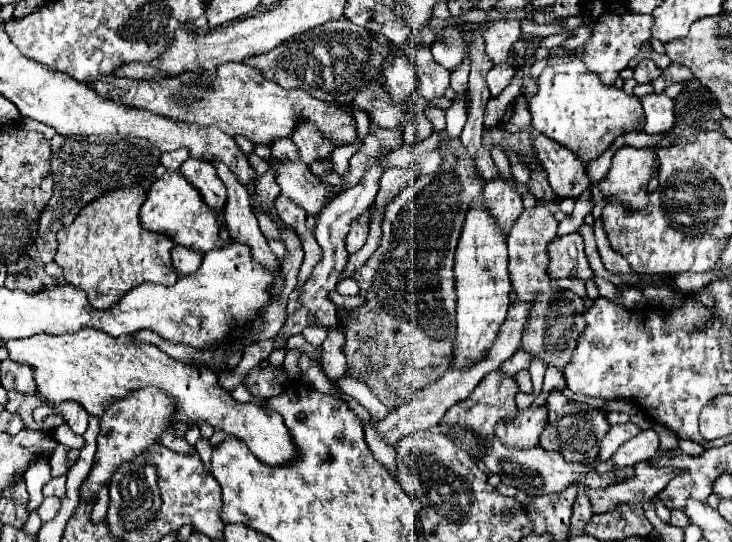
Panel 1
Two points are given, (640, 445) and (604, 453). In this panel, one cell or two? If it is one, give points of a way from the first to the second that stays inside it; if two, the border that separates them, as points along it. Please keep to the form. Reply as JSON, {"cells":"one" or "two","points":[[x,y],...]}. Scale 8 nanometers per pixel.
{"cells":"two","points":[[612,459],[614,453],[618,451],[618,449],[622,447],[624,443],[627,443],[629,440],[631,440],[631,438],[638,436],[642,431]]}

